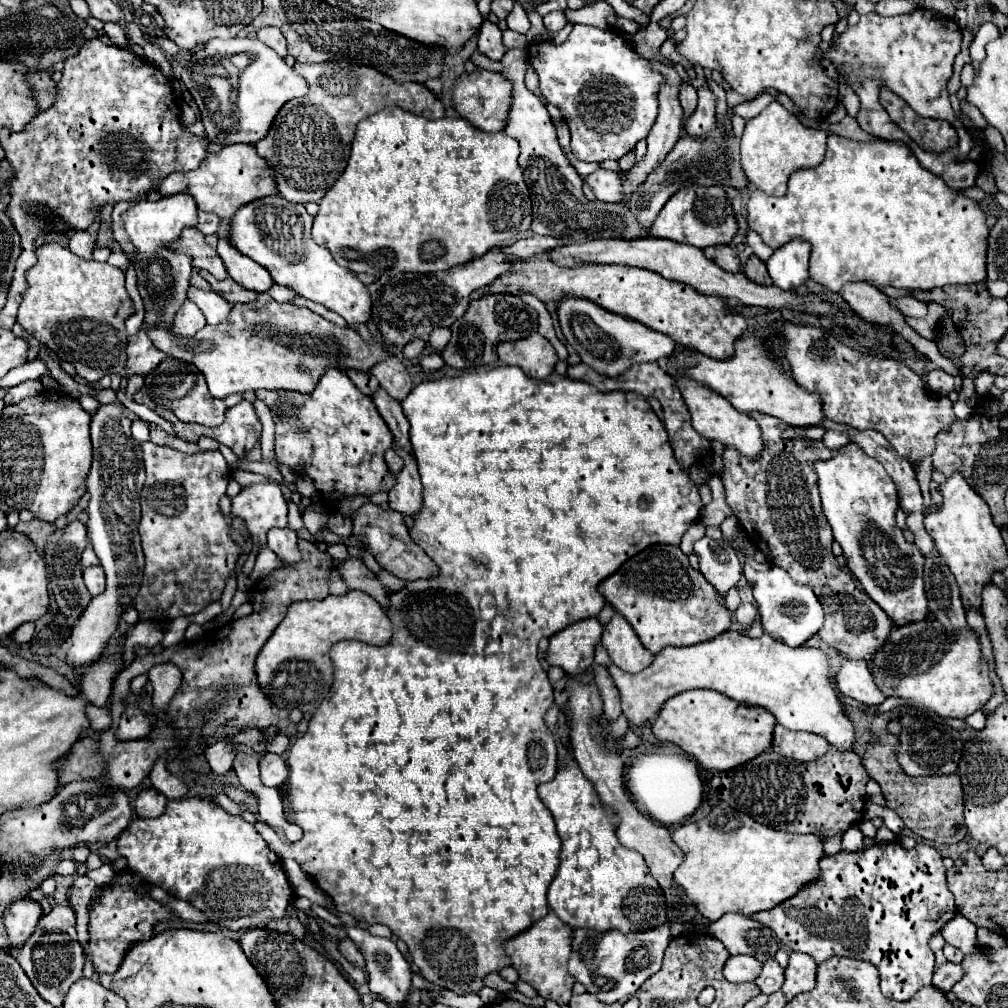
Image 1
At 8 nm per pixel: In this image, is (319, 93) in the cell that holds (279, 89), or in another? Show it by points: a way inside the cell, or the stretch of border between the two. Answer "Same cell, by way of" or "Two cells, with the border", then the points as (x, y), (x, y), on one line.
Two cells, with the border (254, 145), (268, 133), (276, 114), (278, 114), (280, 108), (286, 102), (305, 96), (308, 93), (308, 83), (293, 68)

